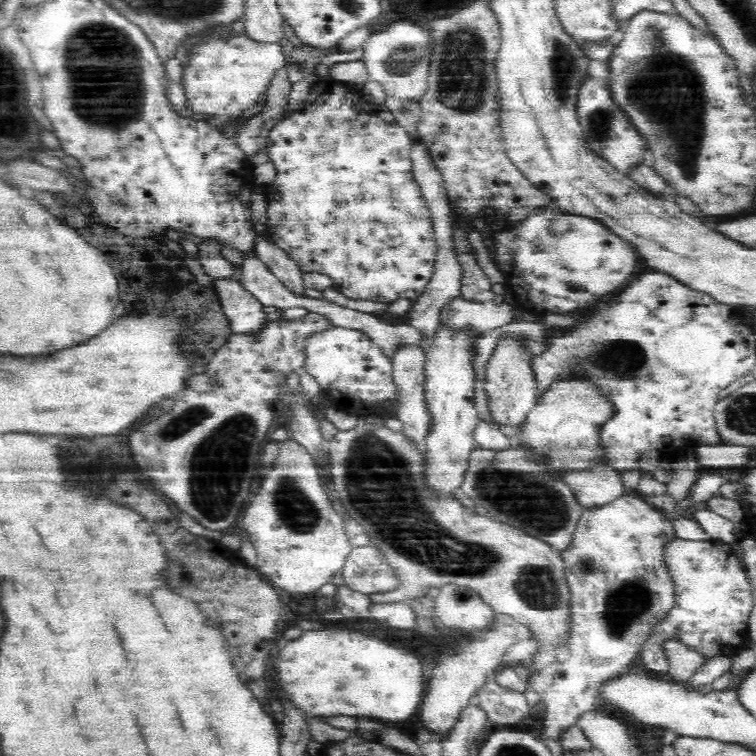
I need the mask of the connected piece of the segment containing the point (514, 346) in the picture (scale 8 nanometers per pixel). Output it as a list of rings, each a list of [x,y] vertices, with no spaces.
[[[504,333],[495,340],[490,356],[483,364],[483,392],[486,393],[490,411],[496,421],[515,425],[534,406],[539,395],[536,372],[532,366],[536,355],[528,350],[528,337],[522,333]]]

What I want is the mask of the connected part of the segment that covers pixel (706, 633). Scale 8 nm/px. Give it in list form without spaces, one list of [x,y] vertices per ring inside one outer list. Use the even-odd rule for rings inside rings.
[[[681,539],[666,540],[666,544],[662,546],[661,550],[661,561],[671,582],[672,608],[651,626],[637,652],[638,662],[648,672],[667,674],[670,670],[670,657],[668,657],[668,651],[664,647],[666,642],[679,642],[683,648],[697,654],[704,666],[710,664],[714,658],[728,656],[732,659],[740,652],[750,648],[750,636],[742,634],[742,632],[746,632],[744,626],[748,624],[748,618],[750,618],[753,590],[739,557],[740,555],[735,551],[734,546],[715,539],[705,542]]]

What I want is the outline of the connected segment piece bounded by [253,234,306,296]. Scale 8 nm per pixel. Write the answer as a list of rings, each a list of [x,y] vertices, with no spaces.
[[[256,234],[253,242],[253,249],[260,255],[260,259],[269,264],[271,272],[282,281],[282,284],[296,296],[305,296],[306,287],[297,264],[266,235]]]

